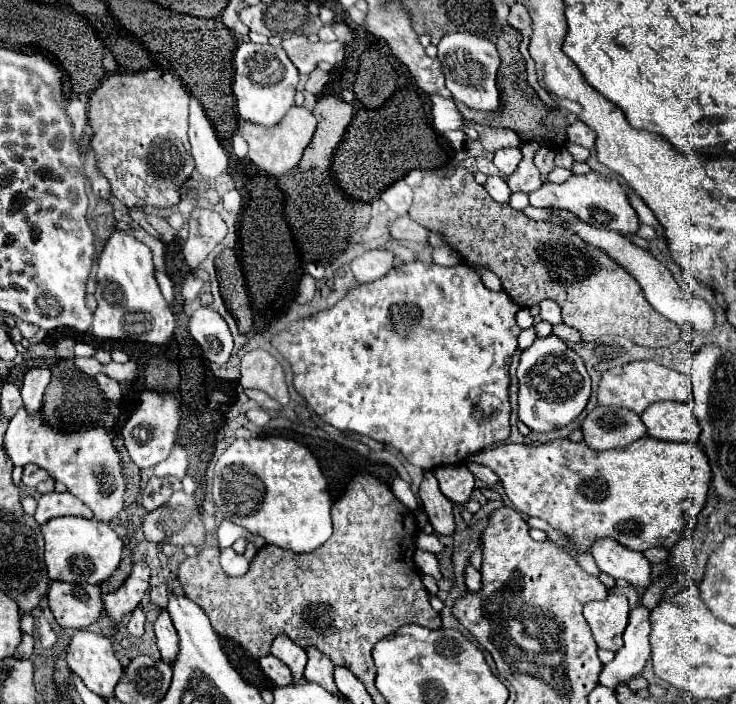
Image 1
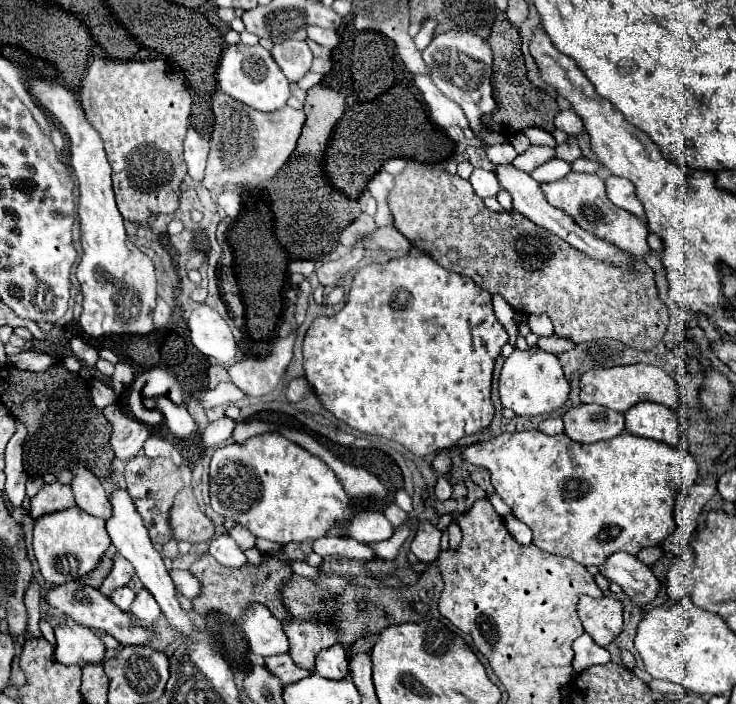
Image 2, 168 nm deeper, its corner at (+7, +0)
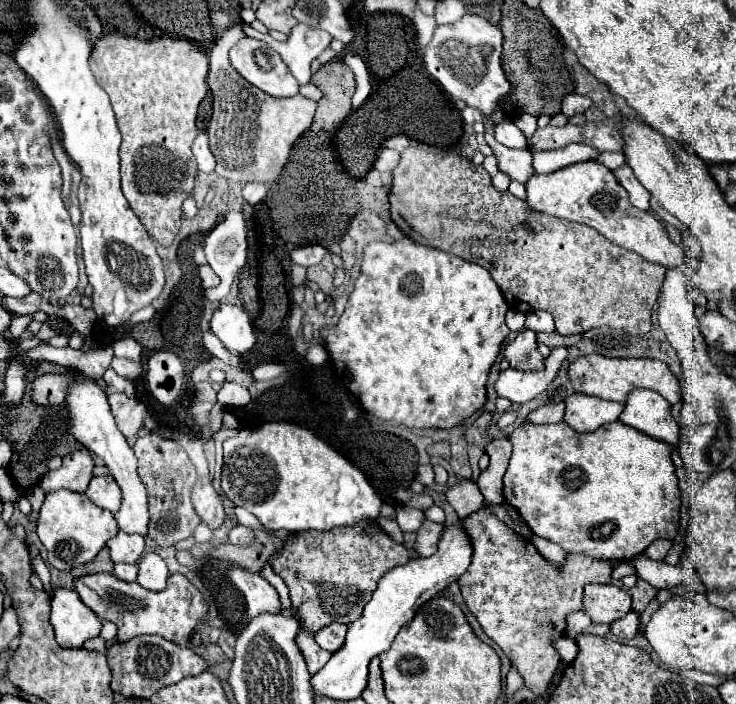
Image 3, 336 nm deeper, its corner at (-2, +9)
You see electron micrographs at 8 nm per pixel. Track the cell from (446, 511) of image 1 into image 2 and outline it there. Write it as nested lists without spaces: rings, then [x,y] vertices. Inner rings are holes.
[[[422,521],[418,525],[416,537],[414,537],[410,549],[422,563],[432,563],[440,551],[440,537],[442,537],[442,531],[434,523]]]

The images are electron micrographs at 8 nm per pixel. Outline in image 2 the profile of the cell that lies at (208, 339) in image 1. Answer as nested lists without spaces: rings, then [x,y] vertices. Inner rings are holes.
[[[198,305],[188,319],[190,339],[200,353],[228,365],[236,355],[236,341],[228,323],[208,305]]]

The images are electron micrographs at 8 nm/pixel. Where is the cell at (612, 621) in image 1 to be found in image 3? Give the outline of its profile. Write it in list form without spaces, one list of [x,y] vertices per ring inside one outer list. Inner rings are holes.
[[[587,584],[583,590],[583,610],[597,624],[611,624],[631,610],[631,596],[615,584]]]

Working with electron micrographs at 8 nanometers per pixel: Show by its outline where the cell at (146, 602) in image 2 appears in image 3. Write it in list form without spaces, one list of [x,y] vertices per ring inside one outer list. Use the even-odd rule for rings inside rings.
[[[155,552],[145,554],[139,562],[137,562],[137,582],[141,586],[145,586],[147,590],[163,590],[169,570],[167,564],[163,562],[163,558]]]

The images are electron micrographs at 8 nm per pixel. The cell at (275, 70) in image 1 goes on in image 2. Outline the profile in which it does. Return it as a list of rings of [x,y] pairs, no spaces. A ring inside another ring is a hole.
[[[244,43],[238,45],[230,45],[226,49],[226,53],[220,59],[220,67],[218,67],[218,87],[230,95],[232,99],[270,113],[270,111],[278,111],[286,105],[288,99],[288,79],[284,77],[284,73],[280,71],[280,67],[276,65],[276,61],[270,57],[270,51],[266,51],[264,47],[248,47]]]

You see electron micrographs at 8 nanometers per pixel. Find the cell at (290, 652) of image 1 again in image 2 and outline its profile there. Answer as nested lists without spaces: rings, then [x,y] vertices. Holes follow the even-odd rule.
[[[250,605],[240,621],[252,653],[260,657],[288,653],[290,647],[282,623],[264,605]]]

